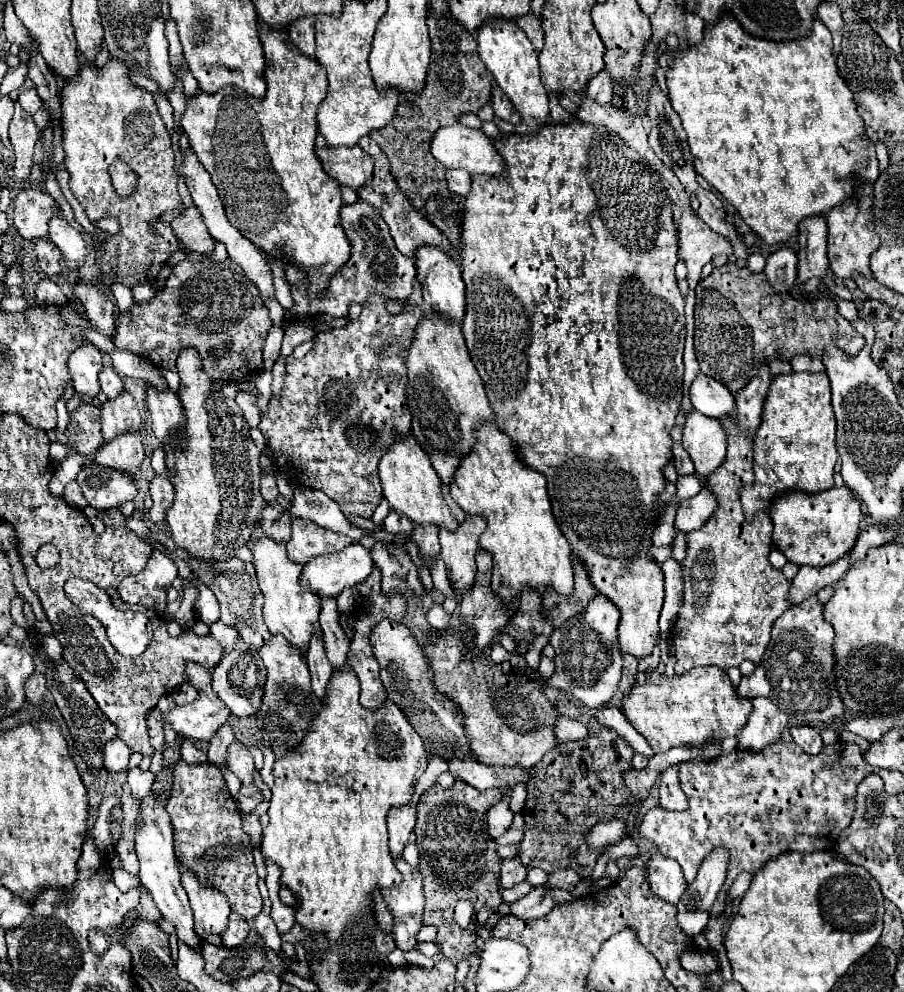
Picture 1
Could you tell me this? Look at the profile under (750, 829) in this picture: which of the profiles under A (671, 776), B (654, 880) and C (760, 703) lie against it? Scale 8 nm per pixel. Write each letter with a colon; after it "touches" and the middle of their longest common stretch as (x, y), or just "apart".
A: touches (683, 793)
B: touches (677, 863)
C: touches (758, 751)

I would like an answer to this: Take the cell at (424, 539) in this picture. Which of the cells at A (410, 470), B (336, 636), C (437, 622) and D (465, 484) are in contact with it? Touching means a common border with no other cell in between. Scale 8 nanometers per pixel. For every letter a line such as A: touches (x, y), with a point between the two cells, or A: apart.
A: touches (427, 523)
B: apart
C: apart
D: apart

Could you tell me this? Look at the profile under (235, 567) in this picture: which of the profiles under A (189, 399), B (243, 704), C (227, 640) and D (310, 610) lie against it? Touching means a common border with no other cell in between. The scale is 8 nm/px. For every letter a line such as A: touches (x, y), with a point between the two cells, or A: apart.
A: touches (206, 559)
B: touches (253, 647)
C: touches (230, 626)
D: touches (264, 599)

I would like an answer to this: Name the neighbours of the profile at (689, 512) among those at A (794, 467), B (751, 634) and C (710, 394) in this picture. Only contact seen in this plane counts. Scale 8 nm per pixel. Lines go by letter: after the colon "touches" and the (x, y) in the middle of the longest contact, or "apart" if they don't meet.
A: apart
B: touches (713, 510)
C: apart

